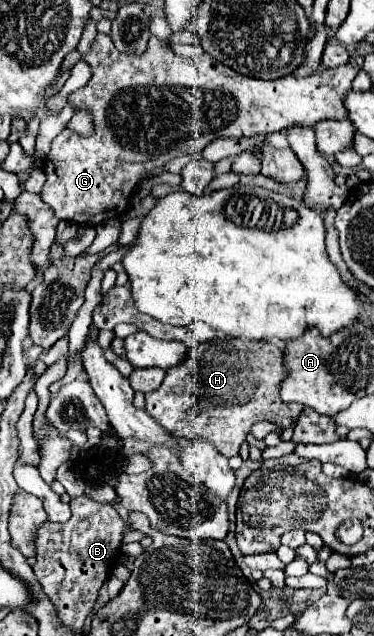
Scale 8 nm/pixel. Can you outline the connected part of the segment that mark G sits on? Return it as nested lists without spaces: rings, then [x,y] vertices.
[[[97,33],[93,49],[89,55],[81,57],[79,51],[69,53],[63,61],[63,69],[73,67],[77,61],[91,63],[91,81],[69,95],[75,109],[89,109],[95,121],[95,133],[91,137],[79,137],[71,131],[61,131],[51,141],[51,151],[47,153],[47,163],[43,165],[47,181],[41,191],[41,199],[55,211],[63,221],[73,221],[79,225],[99,225],[107,219],[117,219],[125,215],[133,189],[147,177],[151,169],[163,167],[169,159],[199,153],[217,137],[251,137],[257,133],[269,135],[275,131],[285,131],[289,125],[315,125],[323,119],[349,119],[345,109],[345,95],[351,89],[351,81],[357,75],[357,67],[341,65],[337,69],[323,69],[311,77],[279,77],[275,81],[263,81],[239,75],[221,61],[201,55],[197,59],[183,59],[173,51],[165,49],[155,37],[149,39],[149,49],[141,57],[119,53],[109,35]]]

